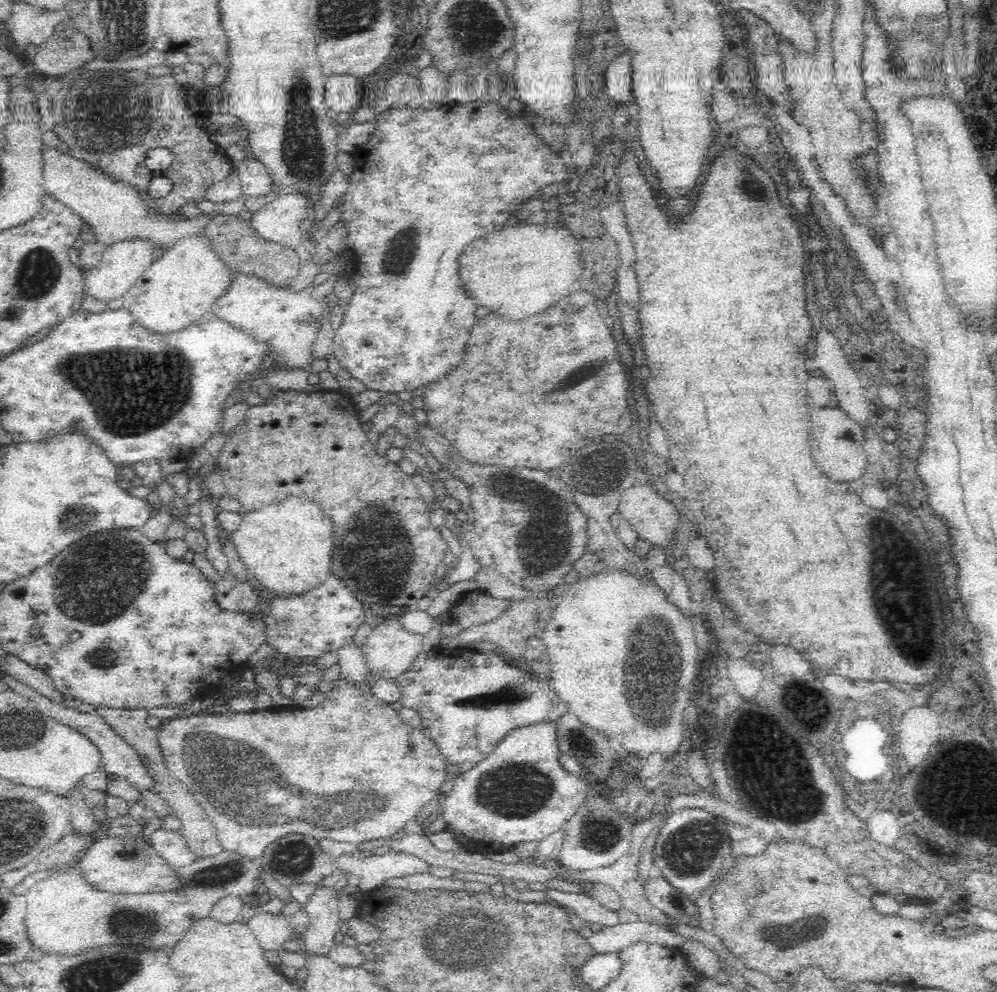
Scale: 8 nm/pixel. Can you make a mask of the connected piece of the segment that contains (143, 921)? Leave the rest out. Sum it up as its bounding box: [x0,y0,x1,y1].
[26,851,261,952]

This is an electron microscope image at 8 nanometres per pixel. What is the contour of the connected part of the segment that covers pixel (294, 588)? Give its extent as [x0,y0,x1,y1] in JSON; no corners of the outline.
[230,495,334,596]

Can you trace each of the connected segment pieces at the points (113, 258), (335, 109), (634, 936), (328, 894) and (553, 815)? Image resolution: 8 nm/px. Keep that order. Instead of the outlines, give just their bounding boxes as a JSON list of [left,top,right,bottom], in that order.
[[83,237,157,303],[324,74,363,118],[587,920,685,954],[301,884,340,955],[443,720,591,853]]

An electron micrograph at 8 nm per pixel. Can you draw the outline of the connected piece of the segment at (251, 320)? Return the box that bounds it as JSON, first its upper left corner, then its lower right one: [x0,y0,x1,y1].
[211,272,326,369]

